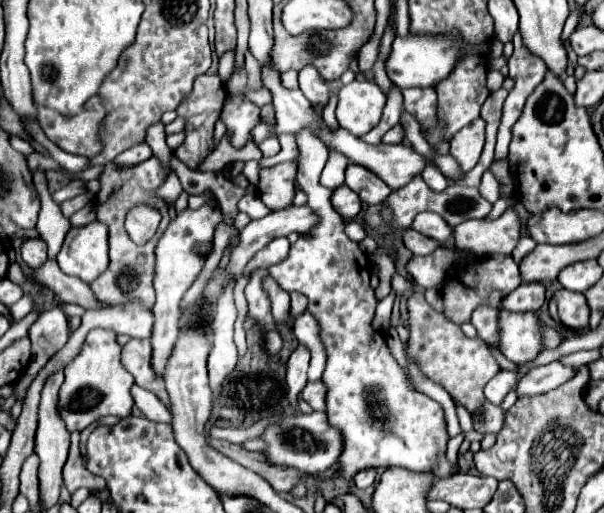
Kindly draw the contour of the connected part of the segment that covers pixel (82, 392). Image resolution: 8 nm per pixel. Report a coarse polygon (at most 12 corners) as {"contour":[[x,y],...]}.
{"contour":[[94,328],[64,368],[70,432],[126,418],[134,378],[114,332]]}

